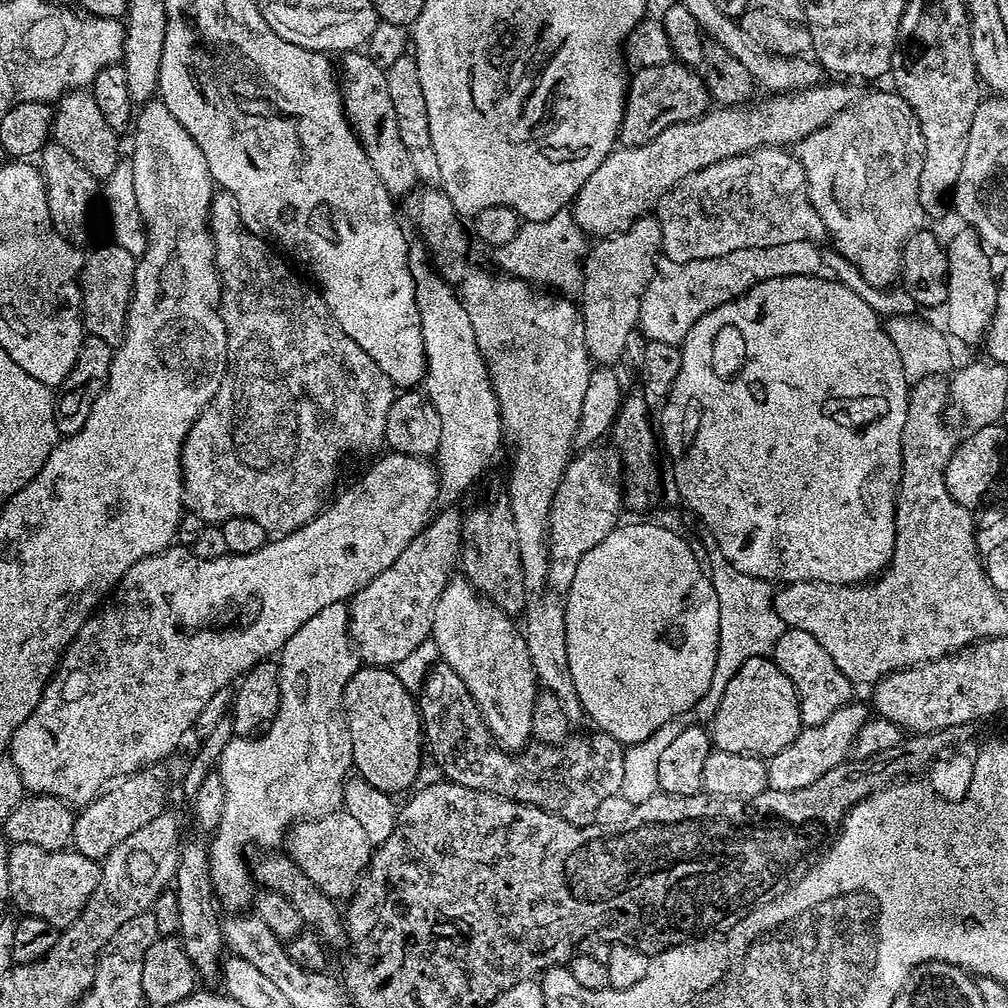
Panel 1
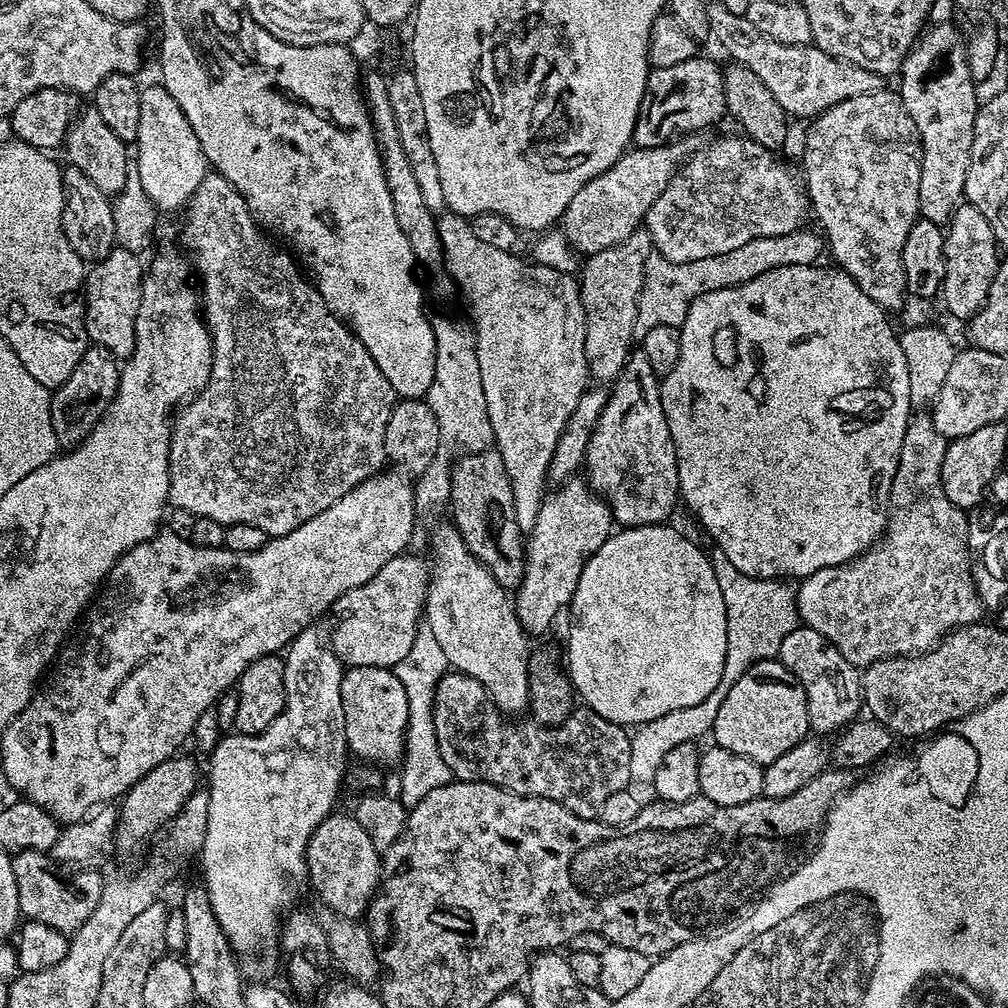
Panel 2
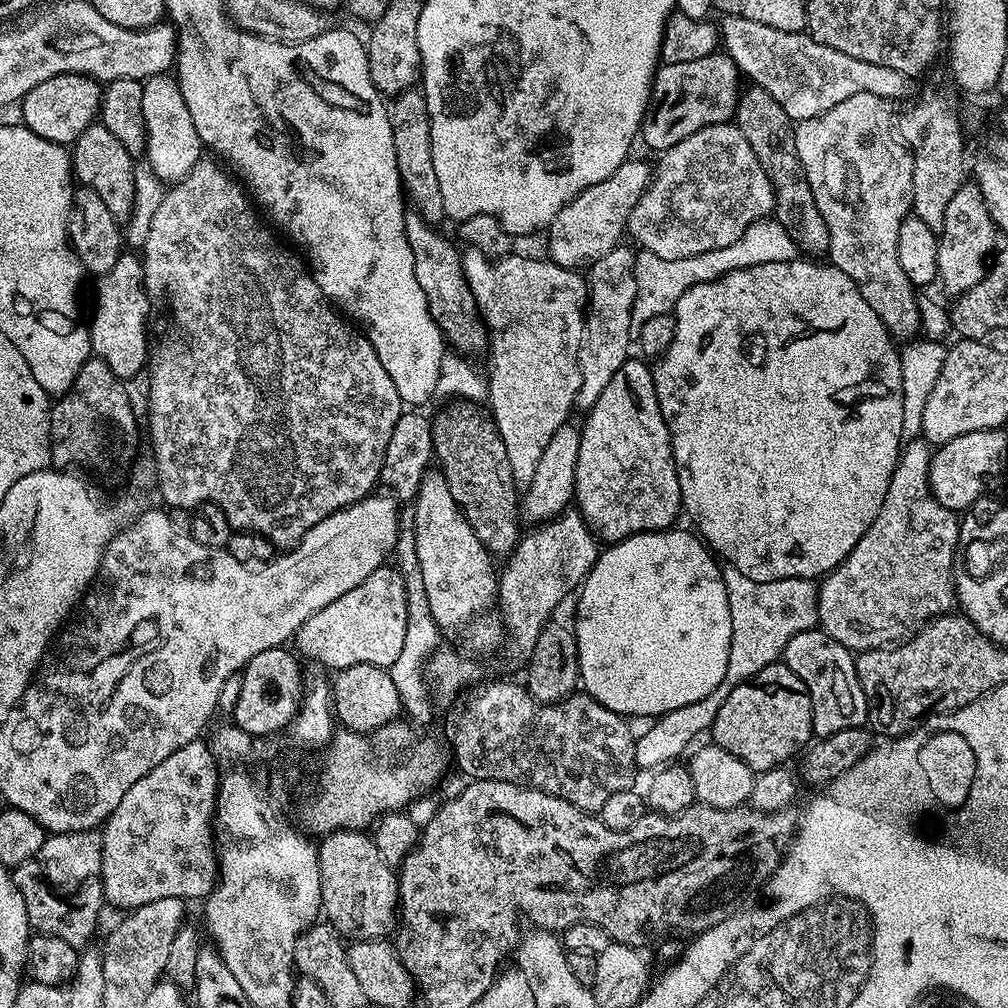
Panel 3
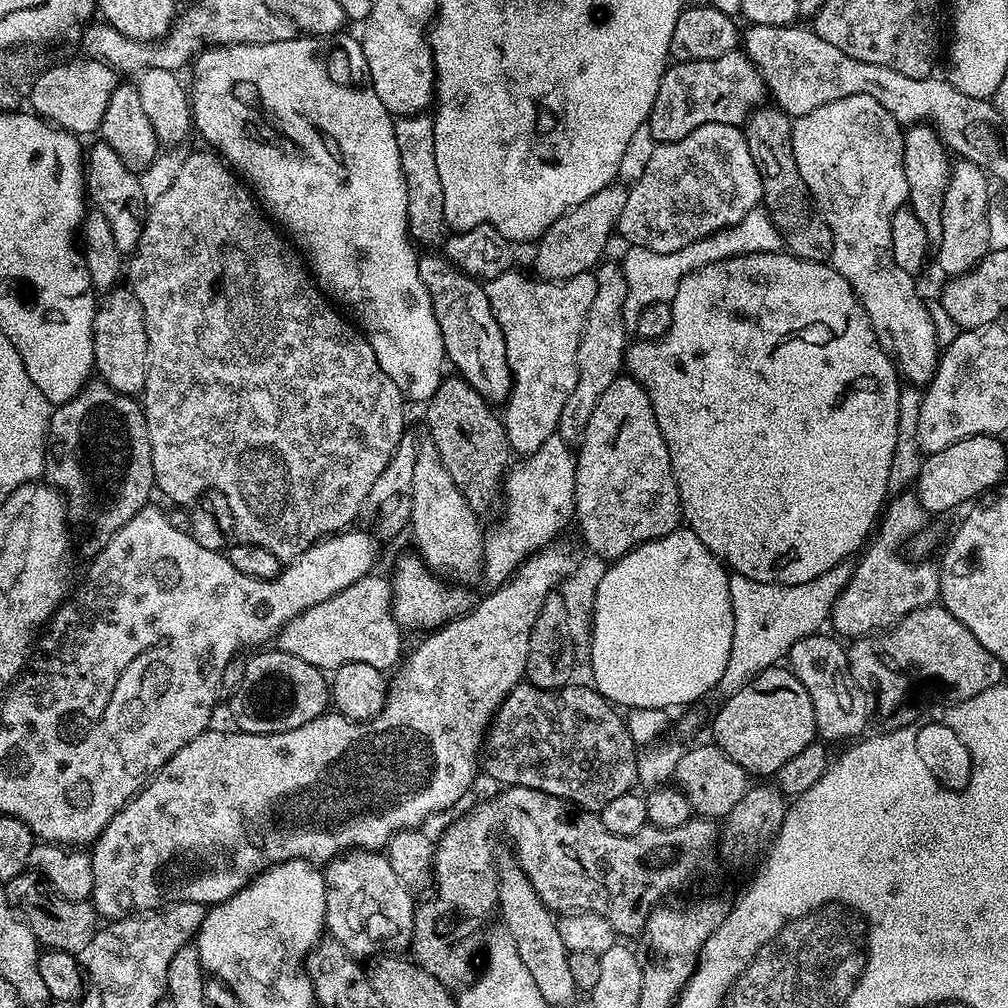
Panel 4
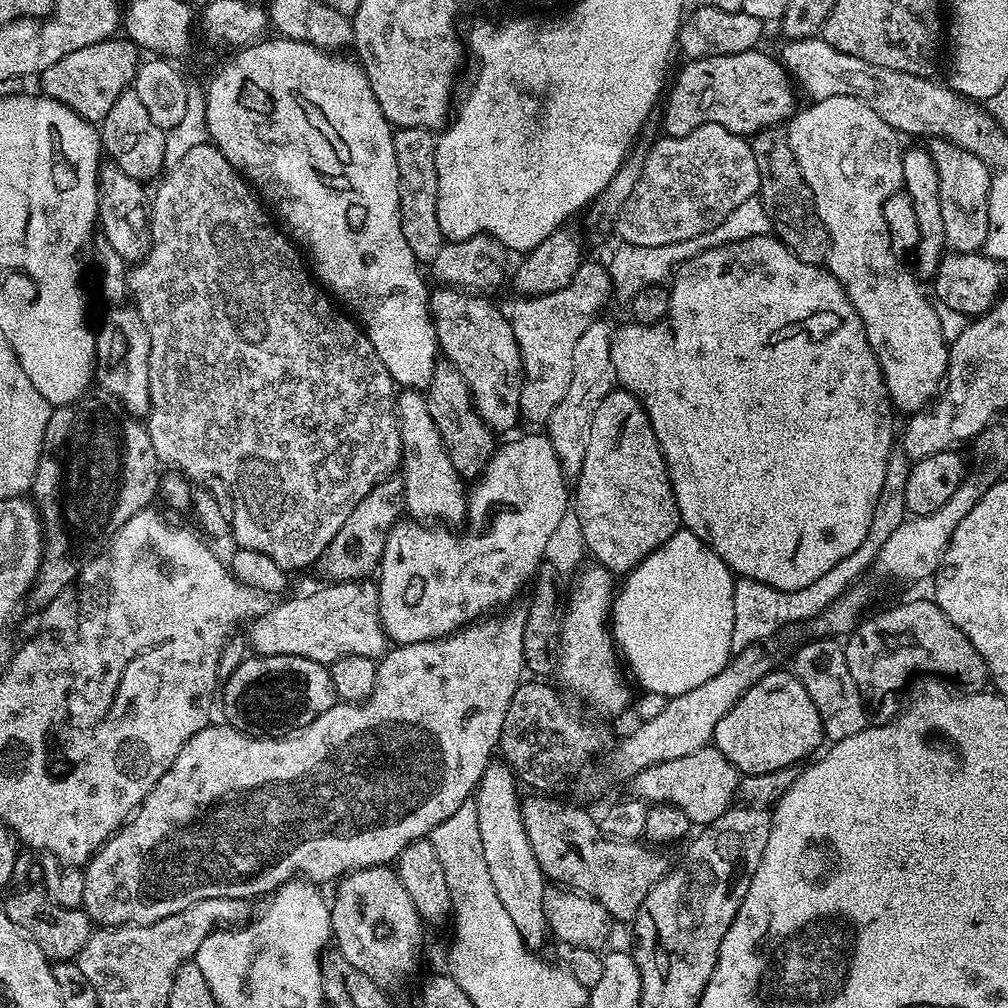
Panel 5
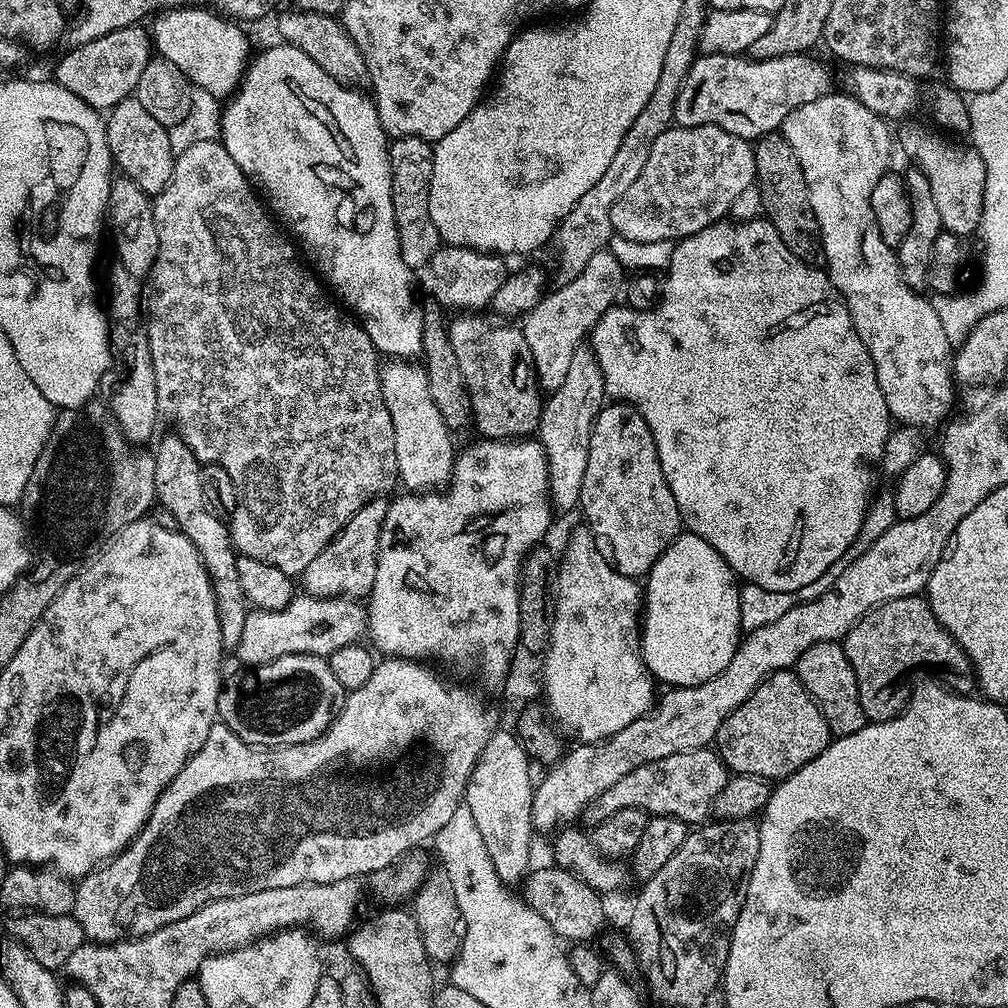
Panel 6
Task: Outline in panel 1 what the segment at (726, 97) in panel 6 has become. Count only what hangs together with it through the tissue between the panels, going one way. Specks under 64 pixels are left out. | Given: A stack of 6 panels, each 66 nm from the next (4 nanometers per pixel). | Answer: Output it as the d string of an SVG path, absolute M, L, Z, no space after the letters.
M679 62L662 66L636 68L628 82L628 95L624 97L624 113L620 126L619 143L625 148L642 146L662 130L678 122L696 120L710 108L710 93L703 75L695 67Z

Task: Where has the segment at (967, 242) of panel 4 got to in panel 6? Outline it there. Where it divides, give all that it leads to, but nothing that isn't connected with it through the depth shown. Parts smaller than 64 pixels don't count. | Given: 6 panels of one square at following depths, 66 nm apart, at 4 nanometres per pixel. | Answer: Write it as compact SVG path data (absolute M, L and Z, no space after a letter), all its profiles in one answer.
M904 122L899 125L900 128L900 140L898 136L898 148L905 152L908 156L913 156L915 167L922 170L922 174L926 174L926 179L930 182L930 190L934 194L934 203L938 205L938 214L942 218L942 229L946 232L952 232L955 236L961 238L968 238L968 235L975 233L980 227L980 219L982 218L982 206L984 205L984 191L986 190L986 166L982 162L982 158L976 153L976 149L969 146L967 143L955 144L955 139L949 138L947 135L941 134L935 127L924 124L908 124L912 122Z

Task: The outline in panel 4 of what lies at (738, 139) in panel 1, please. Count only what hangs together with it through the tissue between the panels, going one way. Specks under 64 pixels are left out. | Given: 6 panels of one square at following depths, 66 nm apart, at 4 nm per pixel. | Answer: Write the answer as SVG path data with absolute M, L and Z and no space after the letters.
M613 182L598 190L598 194L586 198L586 202L562 214L562 218L551 224L535 245L535 275L542 280L565 280L574 278L574 274L592 272L605 259L608 239L612 232L614 236L617 231L622 206L626 206L627 197L628 188L620 185L620 182Z

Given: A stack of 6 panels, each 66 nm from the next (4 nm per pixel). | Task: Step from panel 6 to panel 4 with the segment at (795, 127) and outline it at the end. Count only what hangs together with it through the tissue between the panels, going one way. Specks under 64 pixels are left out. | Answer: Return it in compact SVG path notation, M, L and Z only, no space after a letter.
M854 94L850 98L838 98L834 102L826 102L826 106L818 106L818 110L810 110L810 114L795 117L792 121L792 145L794 146L794 158L798 162L798 174L802 174L802 182L806 182L806 186L812 191L812 196L816 199L816 205L820 208L821 214L826 218L826 222L832 231L832 237L834 238L832 259L830 261L832 267L838 270L838 274L842 274L842 278L846 278L846 282L850 282L854 294L859 298L861 306L870 318L876 341L883 348L884 353L892 359L892 363L896 365L897 373L909 385L927 386L935 374L942 346L936 340L934 322L930 318L930 310L925 297L922 298L916 293L917 281L914 277L906 274L906 270L902 270L902 266L898 266L898 262L894 262L892 243L890 242L890 222L897 210L905 207L908 203L908 187L906 186L906 170L904 169L904 132L901 124L892 117L890 110L886 110L886 106L882 106L882 102L874 102L874 98L870 98L866 94Z

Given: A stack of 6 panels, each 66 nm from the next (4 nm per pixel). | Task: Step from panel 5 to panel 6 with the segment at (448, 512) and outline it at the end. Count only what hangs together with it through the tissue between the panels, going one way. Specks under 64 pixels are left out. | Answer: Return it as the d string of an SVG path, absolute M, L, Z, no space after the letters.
M399 358L384 363L379 365L380 389L386 410L390 410L390 422L394 422L394 454L399 483L405 484L408 490L443 489L452 479L452 467L456 464L458 452L452 449L453 433L448 423L442 418L438 406L434 406L434 398L430 398L424 369L419 363L408 363Z

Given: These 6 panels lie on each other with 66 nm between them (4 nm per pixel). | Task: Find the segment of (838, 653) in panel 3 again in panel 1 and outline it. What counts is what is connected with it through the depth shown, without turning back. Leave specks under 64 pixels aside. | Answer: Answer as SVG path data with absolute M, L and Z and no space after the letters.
M785 627L784 633L778 638L778 642L772 647L770 658L790 678L794 690L798 694L800 703L800 723L805 728L818 726L830 718L836 710L846 706L853 699L854 685L851 680L838 670L834 664L834 658L826 654L826 649L818 642L818 638L806 634L806 630Z

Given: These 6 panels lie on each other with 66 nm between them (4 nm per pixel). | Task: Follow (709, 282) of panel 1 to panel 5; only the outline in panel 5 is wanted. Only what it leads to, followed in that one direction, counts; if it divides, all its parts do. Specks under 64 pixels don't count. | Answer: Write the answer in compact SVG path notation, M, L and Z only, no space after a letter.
M759 195L746 198L735 210L730 210L726 218L718 226L714 226L706 234L690 238L686 242L670 242L666 246L634 246L633 244L617 243L612 252L612 261L607 261L608 273L612 275L612 287L615 299L630 302L640 290L655 284L664 286L676 274L676 269L690 258L702 254L707 248L717 248L723 244L733 244L746 238L766 236L772 232L772 223L766 214L764 204Z

